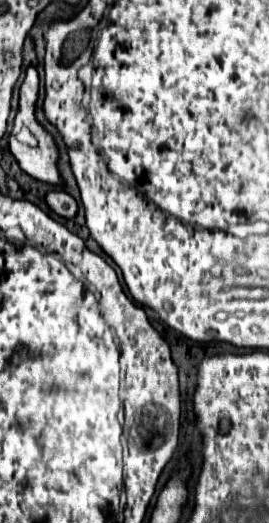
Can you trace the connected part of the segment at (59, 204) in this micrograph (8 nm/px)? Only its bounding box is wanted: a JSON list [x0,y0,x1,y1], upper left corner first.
[46,191,78,219]

